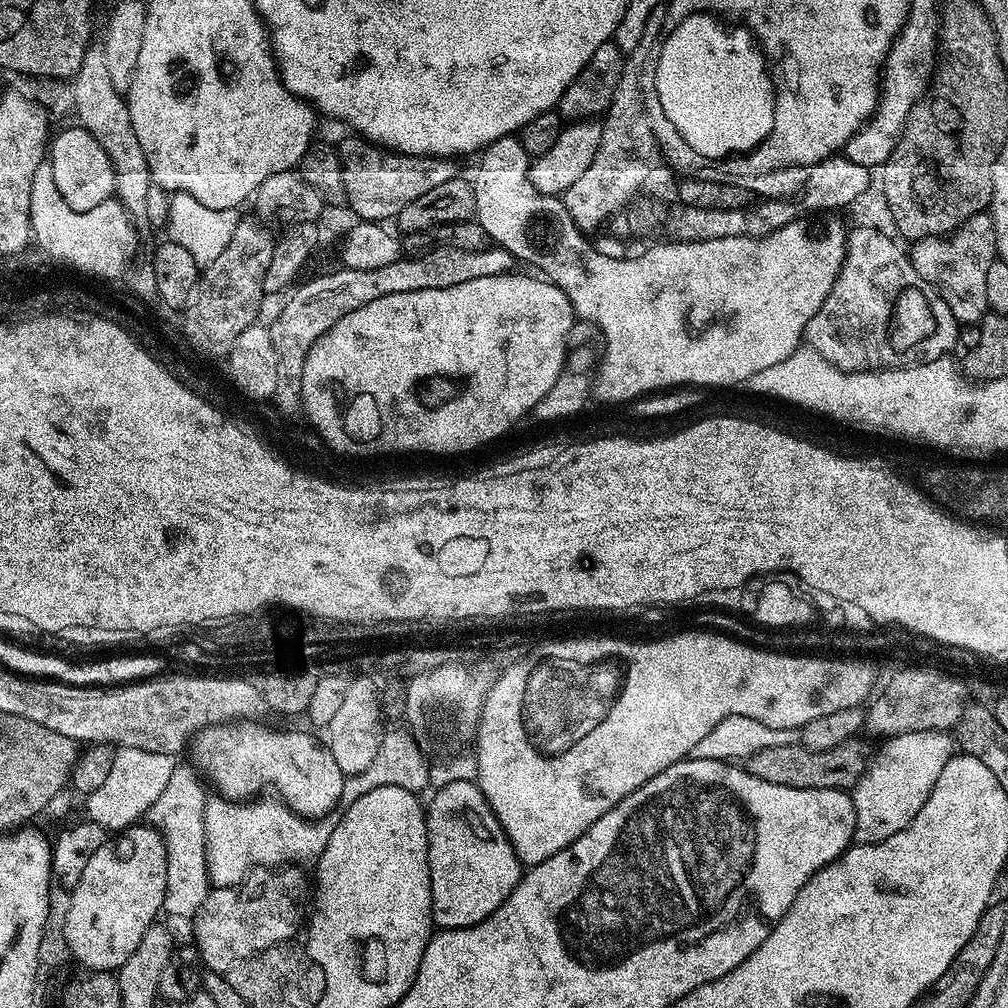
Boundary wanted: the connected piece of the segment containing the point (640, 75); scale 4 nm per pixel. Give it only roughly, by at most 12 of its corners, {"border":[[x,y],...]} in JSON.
{"border":[[654,9],[625,55],[602,142],[562,193],[593,234],[629,207],[661,159],[640,94],[666,28]]}

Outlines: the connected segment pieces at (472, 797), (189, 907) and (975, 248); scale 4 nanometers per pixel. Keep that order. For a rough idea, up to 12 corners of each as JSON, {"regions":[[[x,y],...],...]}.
{"regions":[[[479,783],[431,794],[432,923],[474,926],[522,861]],[[176,768],[146,817],[166,846],[163,911],[195,917],[210,891],[206,791]],[[974,214],[911,245],[914,270],[961,325],[988,315],[994,222]]]}

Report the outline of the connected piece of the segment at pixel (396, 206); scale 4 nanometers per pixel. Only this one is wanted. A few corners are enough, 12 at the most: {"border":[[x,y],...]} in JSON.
{"border":[[348,134],[347,207],[391,221],[458,175],[447,156],[407,156]]}

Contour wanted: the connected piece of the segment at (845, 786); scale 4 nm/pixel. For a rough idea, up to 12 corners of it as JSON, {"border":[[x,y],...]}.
{"border":[[853,738],[834,750],[769,746],[750,774],[798,790],[851,790],[870,763]]}

